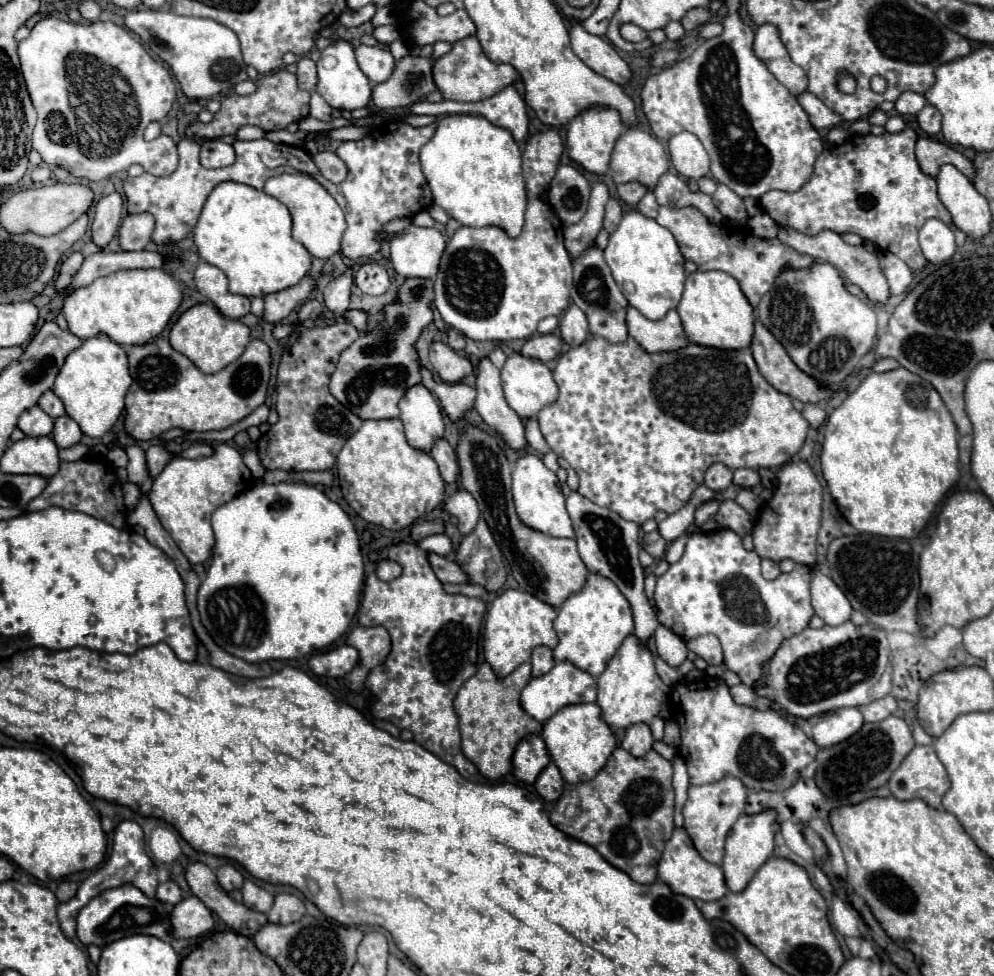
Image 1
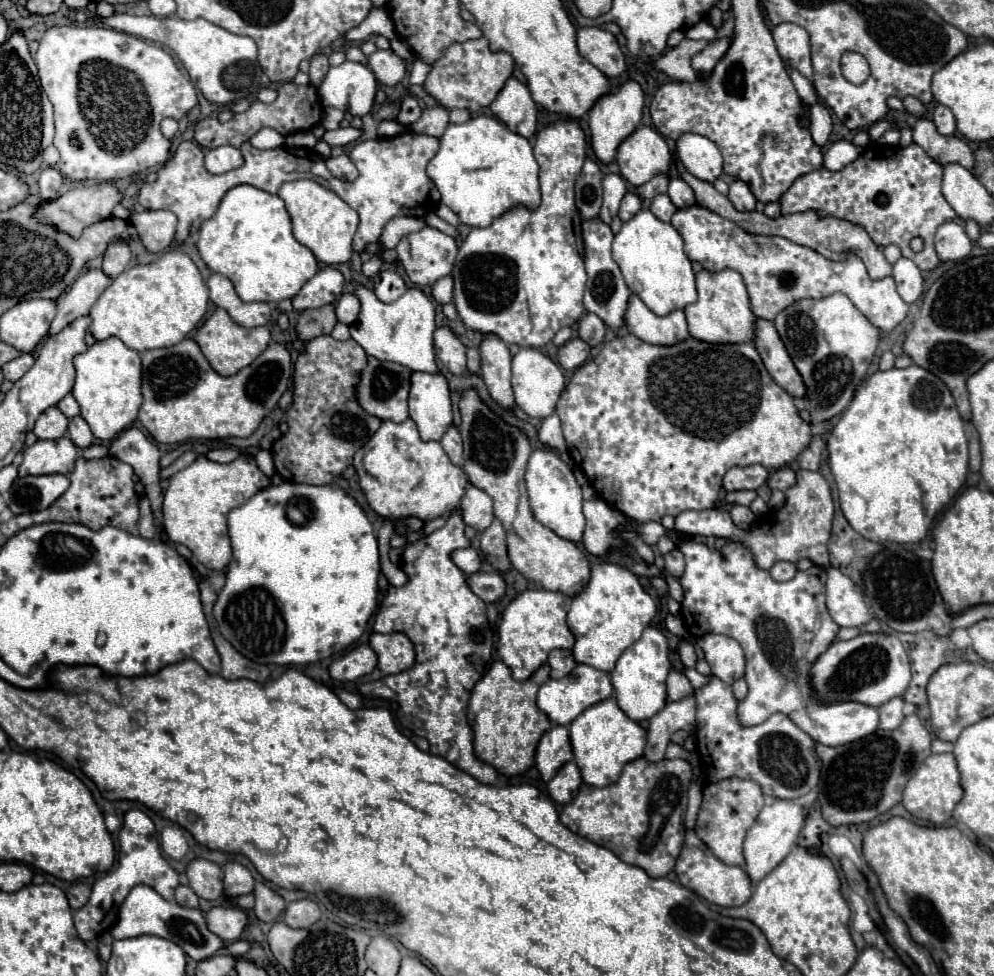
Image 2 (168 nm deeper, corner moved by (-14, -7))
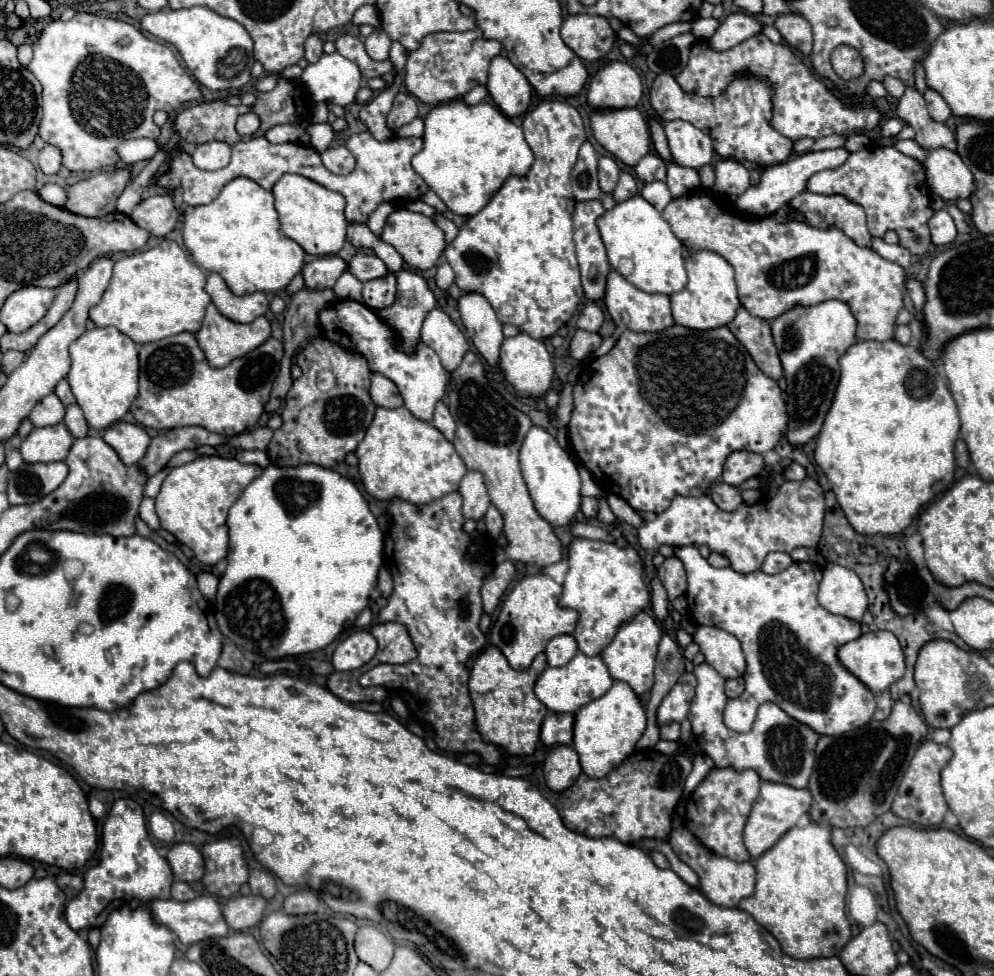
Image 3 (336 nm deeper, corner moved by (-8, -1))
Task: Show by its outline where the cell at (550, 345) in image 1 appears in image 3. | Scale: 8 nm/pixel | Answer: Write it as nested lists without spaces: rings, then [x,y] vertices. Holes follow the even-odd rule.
[[[576,329],[570,345],[568,345],[568,355],[574,359],[584,359],[586,355],[590,355],[594,349],[598,349],[602,343],[598,333],[588,333],[582,329]]]

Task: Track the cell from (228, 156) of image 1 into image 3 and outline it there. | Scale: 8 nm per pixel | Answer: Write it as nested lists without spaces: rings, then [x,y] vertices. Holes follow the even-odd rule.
[[[210,141],[210,143],[198,145],[192,153],[192,161],[196,167],[206,171],[222,169],[230,163],[230,145],[222,141]]]

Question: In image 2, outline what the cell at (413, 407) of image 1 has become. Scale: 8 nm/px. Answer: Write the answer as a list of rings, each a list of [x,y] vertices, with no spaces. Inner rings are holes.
[[[414,371],[410,375],[408,405],[422,441],[440,441],[452,423],[452,401],[446,377],[440,371]]]

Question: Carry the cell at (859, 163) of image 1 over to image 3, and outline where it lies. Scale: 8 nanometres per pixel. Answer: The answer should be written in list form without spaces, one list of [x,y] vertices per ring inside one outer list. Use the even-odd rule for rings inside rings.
[[[866,147],[858,153],[850,153],[848,161],[838,169],[818,171],[812,175],[806,191],[820,195],[844,195],[848,201],[864,207],[872,237],[884,237],[884,233],[892,229],[898,233],[900,245],[912,255],[924,255],[930,247],[928,219],[934,215],[934,209],[930,205],[924,163],[894,147]]]

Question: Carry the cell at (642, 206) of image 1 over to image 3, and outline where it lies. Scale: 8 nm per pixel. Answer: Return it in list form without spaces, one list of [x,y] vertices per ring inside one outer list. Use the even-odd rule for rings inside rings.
[[[662,181],[646,183],[640,195],[642,195],[650,205],[654,205],[658,211],[664,211],[664,207],[672,201],[672,195],[670,195],[666,183],[662,183]]]

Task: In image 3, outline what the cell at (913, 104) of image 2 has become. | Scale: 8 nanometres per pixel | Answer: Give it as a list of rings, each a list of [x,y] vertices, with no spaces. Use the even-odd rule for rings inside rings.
[[[886,77],[886,79],[884,79],[884,87],[886,87],[886,91],[888,91],[892,97],[896,97],[896,99],[900,99],[900,97],[904,95],[904,91],[906,91],[904,83],[902,83],[900,79],[894,79],[894,77]]]

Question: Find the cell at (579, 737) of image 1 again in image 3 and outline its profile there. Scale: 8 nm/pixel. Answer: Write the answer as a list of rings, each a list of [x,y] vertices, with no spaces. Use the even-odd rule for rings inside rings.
[[[614,681],[608,693],[580,707],[574,715],[574,749],[580,757],[582,771],[588,777],[606,777],[636,747],[646,729],[646,713],[638,695],[624,681]]]

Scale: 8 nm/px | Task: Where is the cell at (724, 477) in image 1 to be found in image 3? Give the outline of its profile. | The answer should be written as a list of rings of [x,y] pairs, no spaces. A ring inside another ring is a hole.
[[[736,451],[724,463],[722,481],[728,483],[728,485],[732,485],[732,487],[738,487],[746,479],[760,475],[762,469],[764,469],[762,455],[748,453],[748,451]]]

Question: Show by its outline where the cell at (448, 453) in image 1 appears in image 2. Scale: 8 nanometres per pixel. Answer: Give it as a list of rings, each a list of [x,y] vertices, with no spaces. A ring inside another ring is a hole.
[[[450,425],[446,429],[446,433],[440,439],[440,445],[444,447],[446,455],[450,457],[450,461],[454,465],[462,465],[464,463],[464,457],[462,457],[462,437],[460,437],[460,433],[458,433],[458,429],[454,425]]]

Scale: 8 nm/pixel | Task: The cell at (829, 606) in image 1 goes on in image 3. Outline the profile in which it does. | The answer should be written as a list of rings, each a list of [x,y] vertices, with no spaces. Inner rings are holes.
[[[828,563],[824,567],[818,603],[826,611],[848,617],[852,621],[862,621],[862,615],[868,609],[868,599],[860,577],[836,563]]]

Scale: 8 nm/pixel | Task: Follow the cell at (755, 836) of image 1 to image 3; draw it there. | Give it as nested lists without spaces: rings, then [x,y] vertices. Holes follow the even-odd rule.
[[[764,781],[760,787],[760,795],[758,795],[758,799],[750,811],[750,817],[746,821],[746,827],[744,827],[744,845],[746,845],[752,861],[756,861],[762,853],[772,849],[772,845],[776,845],[776,841],[788,829],[792,829],[804,813],[808,813],[810,803],[812,803],[812,797],[810,797],[808,789],[792,789],[790,785],[776,785],[776,783]]]

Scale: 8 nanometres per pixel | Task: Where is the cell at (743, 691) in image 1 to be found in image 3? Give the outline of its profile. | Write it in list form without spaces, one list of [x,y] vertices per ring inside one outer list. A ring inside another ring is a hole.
[[[896,701],[892,707],[892,713],[884,721],[870,721],[860,729],[854,729],[850,733],[844,733],[840,737],[820,737],[816,745],[816,765],[812,771],[812,777],[808,781],[808,791],[812,793],[812,807],[810,817],[828,827],[866,827],[870,825],[878,815],[890,809],[892,799],[898,791],[900,779],[904,777],[908,763],[912,761],[916,749],[928,739],[928,725],[916,709],[908,703]]]

